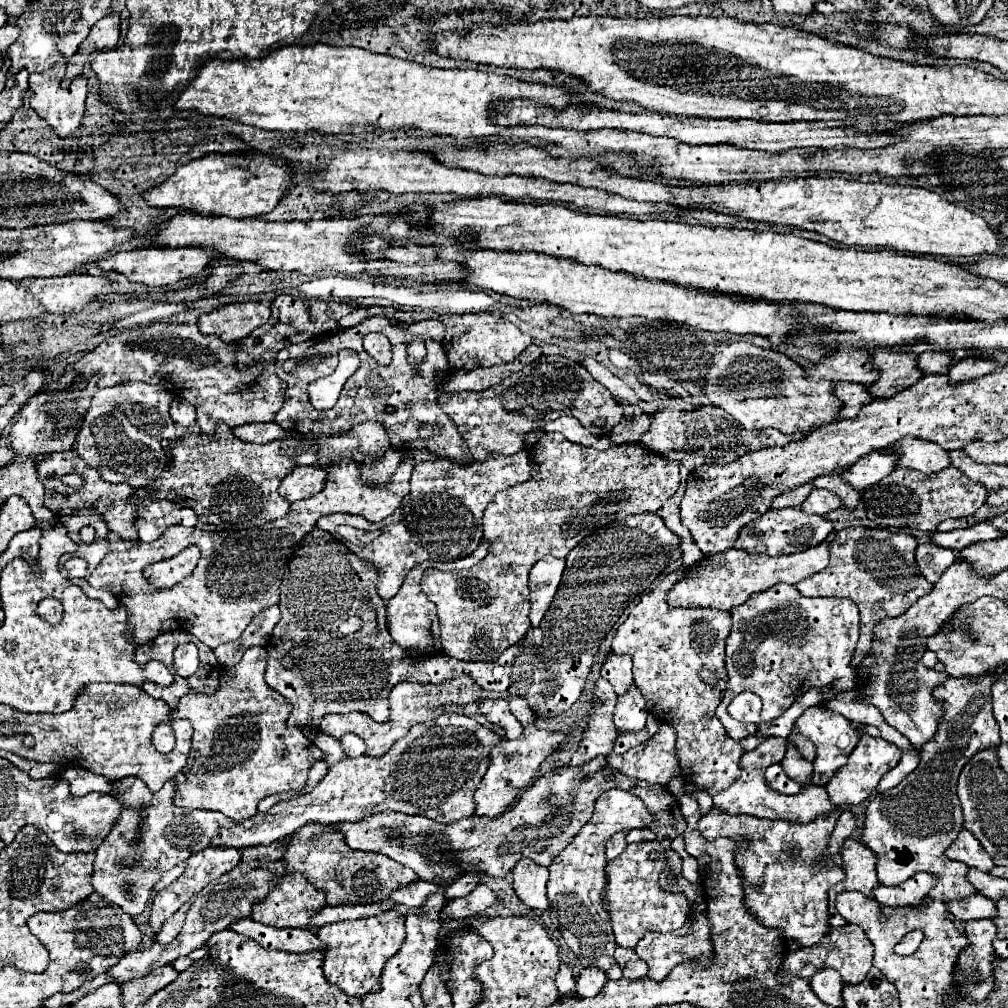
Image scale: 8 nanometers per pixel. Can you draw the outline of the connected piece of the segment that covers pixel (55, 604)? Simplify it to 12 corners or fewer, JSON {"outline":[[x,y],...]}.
{"outline":[[58,599],[40,601],[38,613],[48,623],[58,623],[62,605]]}

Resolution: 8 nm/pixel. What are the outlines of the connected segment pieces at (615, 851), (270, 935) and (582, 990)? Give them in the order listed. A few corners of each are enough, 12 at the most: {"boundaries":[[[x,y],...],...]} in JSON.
{"boundaries":[[[618,831],[606,843],[606,859],[616,859],[626,849],[628,831]],[[250,917],[230,929],[264,949],[288,953],[326,951],[308,929],[276,929]],[[596,967],[578,973],[576,991],[580,997],[596,995],[606,973]]]}

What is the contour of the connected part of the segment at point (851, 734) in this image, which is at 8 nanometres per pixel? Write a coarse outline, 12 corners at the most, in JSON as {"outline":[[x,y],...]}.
{"outline":[[806,709],[796,727],[818,747],[812,783],[824,787],[860,735],[830,709]]}

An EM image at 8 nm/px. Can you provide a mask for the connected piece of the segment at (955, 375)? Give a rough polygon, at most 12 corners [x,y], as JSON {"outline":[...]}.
{"outline":[[966,357],[950,367],[952,383],[996,371],[994,361]]}

